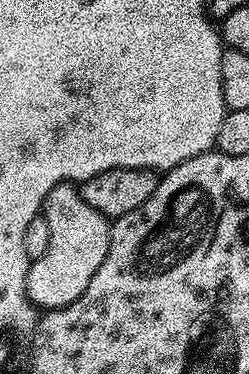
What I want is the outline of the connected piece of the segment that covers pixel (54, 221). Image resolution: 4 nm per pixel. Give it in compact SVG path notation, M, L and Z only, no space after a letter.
M73 183L50 191L45 197L43 215L51 234L49 246L39 260L30 264L25 290L38 310L48 311L68 307L87 291L87 283L91 283L95 271L99 271L103 259L107 259L111 221L87 203L80 188Z

